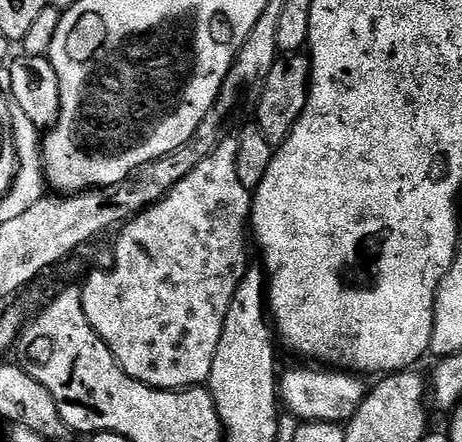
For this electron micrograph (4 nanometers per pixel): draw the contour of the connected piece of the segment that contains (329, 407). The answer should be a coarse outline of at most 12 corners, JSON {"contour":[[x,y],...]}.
{"contour":[[327,366],[278,377],[296,421],[350,420],[367,397],[362,375]]}

